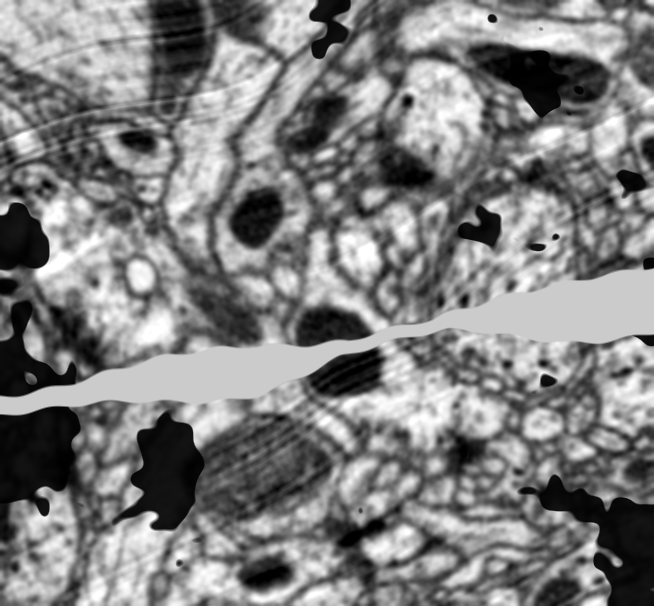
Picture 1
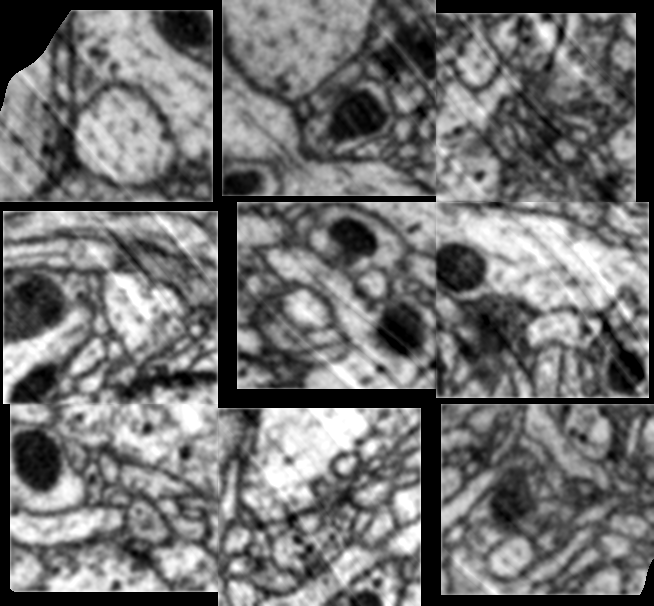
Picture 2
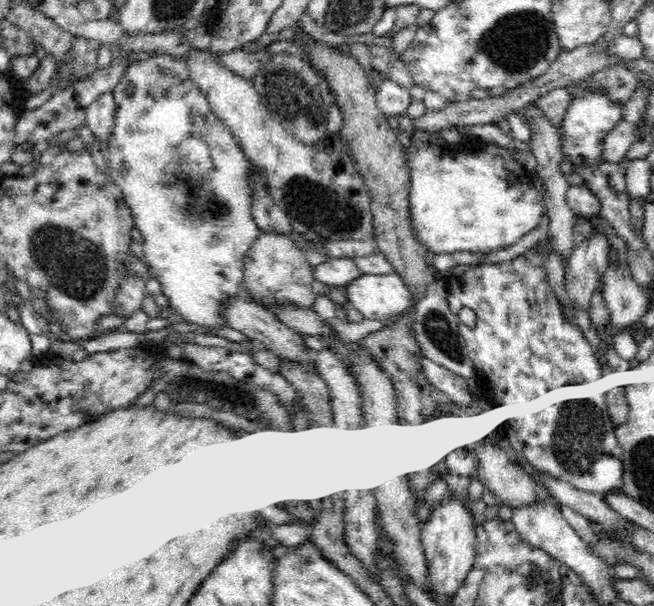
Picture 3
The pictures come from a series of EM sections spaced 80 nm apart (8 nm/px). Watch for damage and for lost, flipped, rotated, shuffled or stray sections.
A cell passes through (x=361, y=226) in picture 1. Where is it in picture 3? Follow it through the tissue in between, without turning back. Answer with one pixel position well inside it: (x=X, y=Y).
(x=381, y=297)

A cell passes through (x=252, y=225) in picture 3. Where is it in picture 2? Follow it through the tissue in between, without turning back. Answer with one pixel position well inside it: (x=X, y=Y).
(x=546, y=263)

